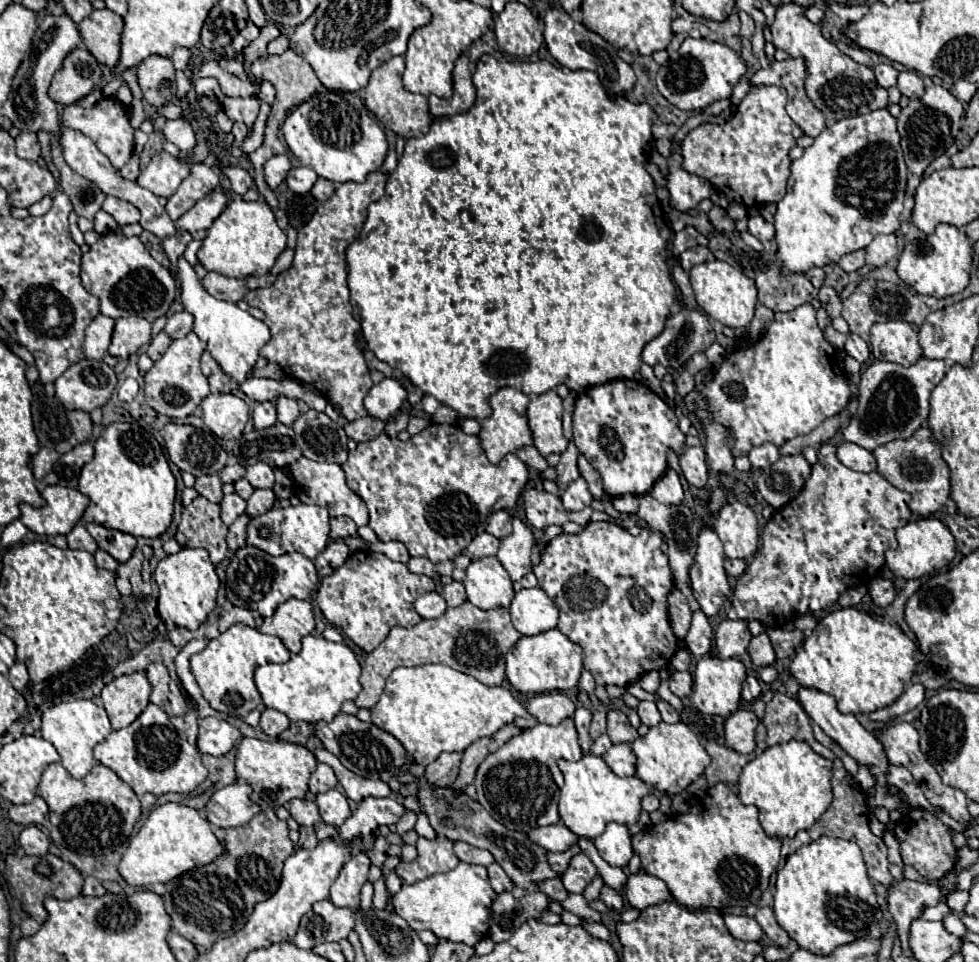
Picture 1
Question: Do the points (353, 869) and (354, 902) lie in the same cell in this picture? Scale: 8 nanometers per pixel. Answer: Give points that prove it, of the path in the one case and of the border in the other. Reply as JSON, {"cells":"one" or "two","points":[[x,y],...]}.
{"cells":"one","points":[[349,887]]}

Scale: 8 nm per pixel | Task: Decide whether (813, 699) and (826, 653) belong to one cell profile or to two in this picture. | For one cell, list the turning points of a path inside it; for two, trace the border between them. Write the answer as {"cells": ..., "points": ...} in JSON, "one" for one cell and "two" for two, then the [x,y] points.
{"cells":"two","points":[[800,687],[815,688],[816,690],[826,692],[826,694],[831,694],[836,699],[840,712],[855,714],[860,717]]}

